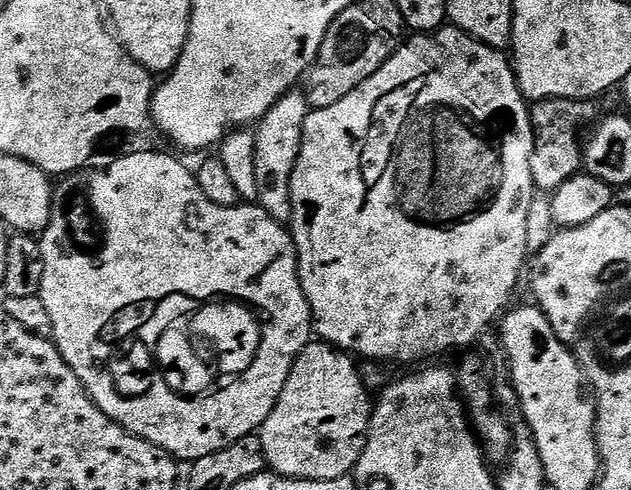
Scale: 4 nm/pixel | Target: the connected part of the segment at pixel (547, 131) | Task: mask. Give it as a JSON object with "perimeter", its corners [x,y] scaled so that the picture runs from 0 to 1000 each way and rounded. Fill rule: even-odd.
{"perimeter":[[[857,202],[840,218],[843,263],[849,271],[846,312],[840,324],[843,359],[851,392],[883,390],[897,369],[903,369],[922,341],[922,284],[913,278],[926,257],[943,253],[946,212],[935,202]]]}

